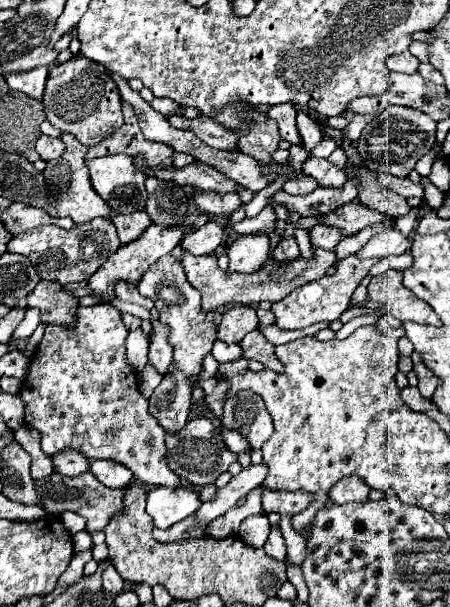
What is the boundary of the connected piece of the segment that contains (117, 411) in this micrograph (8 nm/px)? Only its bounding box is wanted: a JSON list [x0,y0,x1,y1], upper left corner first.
[19,304,181,488]

